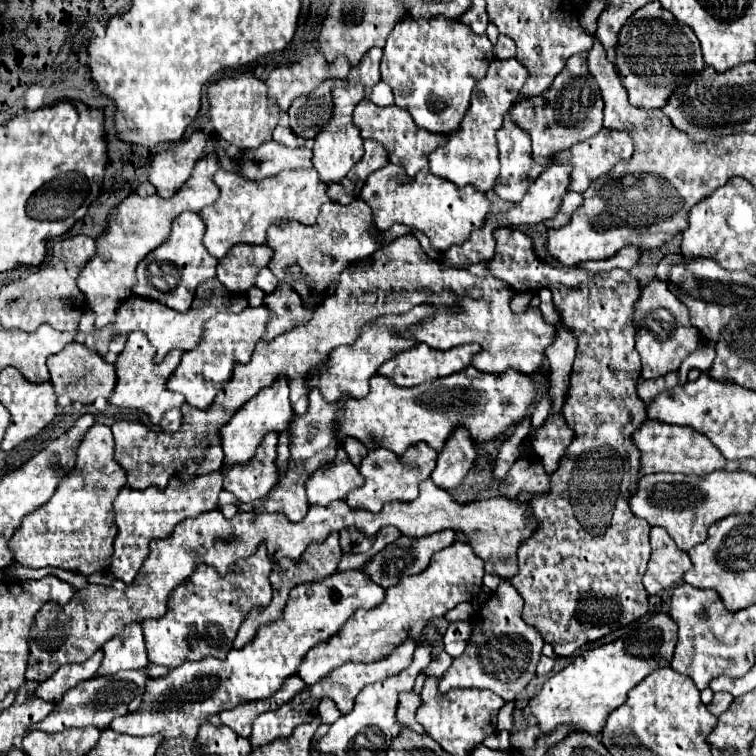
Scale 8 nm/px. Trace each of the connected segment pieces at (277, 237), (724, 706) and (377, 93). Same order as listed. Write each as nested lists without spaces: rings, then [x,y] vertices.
[[[356,198],[356,202],[348,206],[326,202],[320,208],[316,224],[310,226],[304,226],[300,222],[282,222],[270,226],[266,244],[272,248],[274,256],[268,268],[278,280],[288,282],[300,296],[318,300],[324,296],[326,290],[332,288],[340,272],[348,264],[352,264],[352,260],[366,258],[374,254],[376,248],[380,248],[382,244],[388,244],[398,236],[410,234],[410,228],[406,228],[404,224],[396,224],[388,232],[384,232],[384,240],[374,240],[366,230],[370,224],[374,224],[370,206],[362,198]]]
[[[718,692],[718,694],[714,694],[712,702],[708,704],[708,710],[710,710],[714,716],[720,716],[724,710],[728,710],[728,706],[730,706],[732,700],[734,700],[732,694],[728,694],[728,692]]]
[[[378,82],[378,84],[372,88],[370,100],[372,100],[376,106],[390,106],[390,104],[394,104],[392,90],[390,90],[384,82]]]

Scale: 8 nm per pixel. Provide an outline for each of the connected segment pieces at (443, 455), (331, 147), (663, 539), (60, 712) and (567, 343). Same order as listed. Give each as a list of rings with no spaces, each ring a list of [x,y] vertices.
[[[456,428],[456,434],[452,434],[452,438],[444,444],[444,450],[438,452],[438,464],[432,472],[434,484],[448,492],[456,490],[472,468],[474,458],[476,450],[472,438],[468,438],[468,430]]]
[[[348,84],[348,86],[332,88],[332,102],[334,102],[332,118],[328,122],[324,122],[322,130],[314,138],[314,148],[312,148],[312,154],[314,154],[312,164],[318,170],[322,182],[342,180],[350,172],[350,168],[362,158],[364,142],[360,138],[360,130],[356,130],[356,126],[352,122],[352,112],[358,106],[358,102],[362,102],[364,98],[366,98],[366,88],[362,84]]]
[[[658,526],[650,530],[650,544],[652,556],[644,574],[644,588],[648,594],[658,594],[660,590],[678,584],[692,568],[692,562],[688,554],[672,542],[668,532]]]
[[[122,670],[120,674],[94,676],[90,680],[84,680],[78,686],[74,686],[72,690],[68,690],[56,702],[54,710],[44,720],[36,722],[36,726],[30,726],[28,732],[44,730],[46,734],[52,734],[52,732],[64,730],[64,728],[72,728],[72,726],[76,726],[76,728],[96,726],[98,730],[104,730],[116,716],[126,716],[140,706],[146,682],[148,682],[148,676],[144,674],[144,670]]]
[[[558,324],[556,330],[558,330],[556,340],[546,348],[546,358],[550,366],[550,396],[554,400],[552,412],[562,410],[576,352],[576,336],[564,324]]]

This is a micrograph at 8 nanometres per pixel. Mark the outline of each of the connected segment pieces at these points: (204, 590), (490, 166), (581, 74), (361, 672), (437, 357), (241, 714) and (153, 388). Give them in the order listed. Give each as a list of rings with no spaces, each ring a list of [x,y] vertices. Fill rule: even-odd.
[[[258,546],[256,554],[250,558],[236,560],[236,566],[232,566],[224,578],[220,578],[212,566],[198,566],[196,574],[192,574],[184,586],[176,586],[176,590],[172,590],[172,598],[168,598],[168,614],[164,614],[164,618],[140,622],[148,660],[158,666],[176,668],[186,660],[196,662],[208,656],[220,660],[226,658],[250,608],[270,604],[270,570],[272,560],[268,558],[264,546]]]
[[[516,58],[492,60],[488,74],[472,90],[470,108],[460,122],[460,130],[456,130],[456,134],[448,134],[448,142],[430,154],[430,172],[448,178],[460,188],[472,184],[480,192],[492,190],[500,171],[496,132],[502,126],[502,116],[514,104],[526,78],[528,70],[520,62],[516,62]]]
[[[582,54],[572,56],[560,74],[564,78],[562,86],[548,88],[536,98],[524,100],[512,108],[514,120],[530,132],[534,162],[540,166],[548,166],[550,158],[558,150],[566,150],[578,142],[584,142],[600,132],[602,128],[602,98],[596,82],[592,82],[592,74],[588,74],[588,64],[584,64]]]
[[[402,642],[386,660],[380,660],[380,662],[370,662],[370,664],[346,664],[346,666],[338,666],[336,670],[332,670],[332,674],[328,674],[328,678],[324,678],[324,682],[318,682],[316,686],[310,686],[306,692],[308,694],[316,694],[316,696],[330,696],[338,710],[342,714],[348,714],[354,706],[354,698],[358,696],[358,692],[372,684],[372,682],[380,682],[384,678],[390,678],[394,674],[398,674],[400,670],[404,670],[408,666],[408,662],[412,662],[412,654],[414,654],[414,648],[416,648],[416,642]]]
[[[416,344],[416,350],[404,350],[404,354],[396,354],[396,358],[392,358],[392,362],[384,362],[384,366],[380,366],[378,374],[390,378],[396,386],[402,386],[402,388],[408,386],[410,388],[410,386],[418,386],[418,384],[428,382],[428,380],[448,376],[456,370],[462,370],[464,366],[470,364],[470,360],[476,352],[480,352],[480,346],[476,346],[476,344],[460,344],[460,346],[454,346],[450,350],[436,350],[436,348],[430,348],[426,344]]]
[[[256,700],[256,702],[246,702],[236,706],[234,710],[226,710],[220,714],[220,720],[224,726],[230,726],[238,736],[242,738],[250,738],[250,730],[252,730],[252,722],[256,720],[256,716],[260,716],[262,712],[272,710],[270,700]]]
[[[132,332],[126,340],[124,350],[120,352],[118,360],[116,360],[116,390],[110,396],[110,404],[118,406],[118,408],[134,408],[140,410],[144,414],[150,416],[152,424],[160,424],[164,412],[172,410],[172,408],[180,408],[184,404],[184,396],[170,392],[166,388],[166,382],[172,374],[172,370],[178,366],[182,352],[174,350],[170,352],[160,364],[152,364],[152,350],[150,350],[150,342],[144,338],[144,334],[140,332]]]

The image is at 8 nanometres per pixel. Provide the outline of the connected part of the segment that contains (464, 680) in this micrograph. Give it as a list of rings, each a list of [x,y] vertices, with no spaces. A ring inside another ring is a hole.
[[[502,580],[500,586],[496,588],[496,592],[492,592],[486,598],[486,602],[474,612],[474,616],[470,620],[472,638],[468,640],[464,654],[460,658],[454,658],[452,666],[440,678],[440,682],[438,682],[440,692],[448,692],[452,688],[488,688],[494,694],[498,694],[500,698],[504,698],[504,702],[512,702],[516,698],[516,694],[528,686],[528,682],[536,676],[536,666],[542,656],[544,640],[538,636],[536,628],[528,626],[522,620],[522,606],[524,606],[524,602],[522,602],[518,590],[510,584],[510,580]]]

